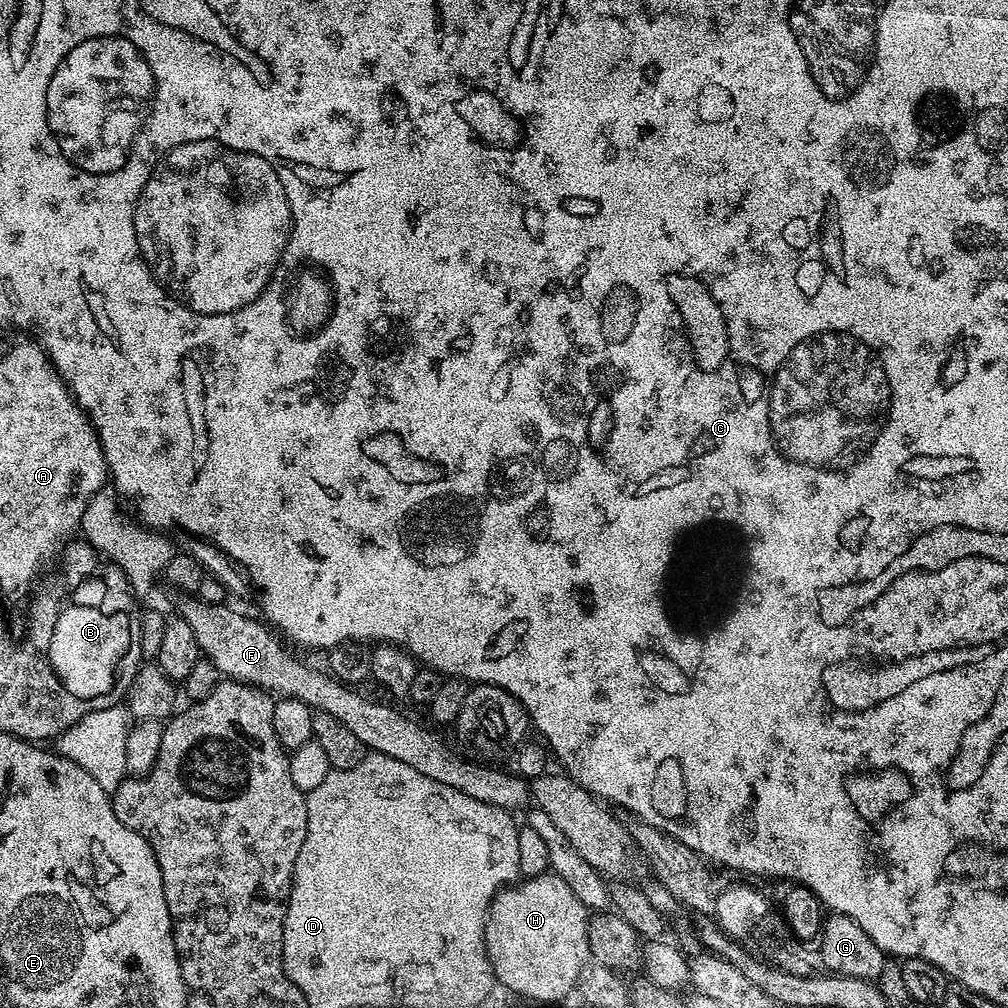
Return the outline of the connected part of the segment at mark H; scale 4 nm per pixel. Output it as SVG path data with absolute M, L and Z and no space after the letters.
M549 870L540 876L529 876L500 889L492 898L493 914L488 929L488 942L495 960L498 978L519 989L531 1000L560 1000L564 992L571 993L579 983L584 969L589 967L588 921L590 910L570 890L562 877Z

